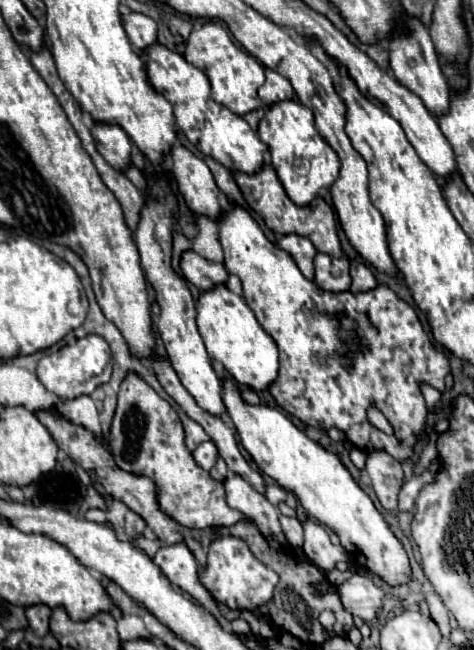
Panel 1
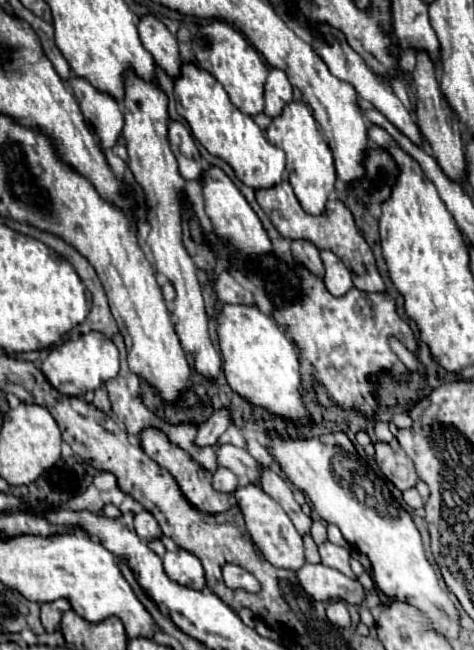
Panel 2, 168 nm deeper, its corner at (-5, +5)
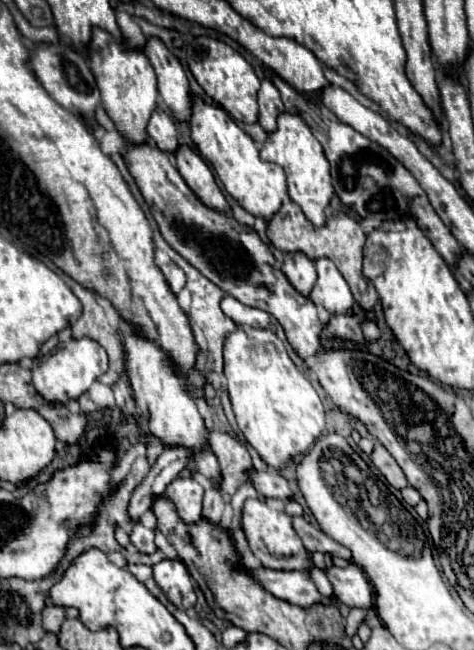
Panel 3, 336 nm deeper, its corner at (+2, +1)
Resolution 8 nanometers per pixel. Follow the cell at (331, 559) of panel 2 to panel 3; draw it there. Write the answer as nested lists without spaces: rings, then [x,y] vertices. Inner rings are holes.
[[[351,563],[351,569],[339,569],[339,567],[327,567],[327,577],[333,583],[335,597],[347,605],[347,607],[359,607],[359,609],[373,609],[375,605],[375,591],[365,575],[365,571]]]

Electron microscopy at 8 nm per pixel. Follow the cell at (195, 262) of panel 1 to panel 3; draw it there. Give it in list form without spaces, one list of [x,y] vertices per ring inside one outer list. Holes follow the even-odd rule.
[[[225,297],[223,303],[221,303],[221,309],[227,317],[231,317],[237,325],[243,325],[243,327],[257,327],[257,329],[267,329],[271,325],[271,315],[267,311],[261,311],[261,309],[253,309],[253,307],[247,307],[243,303],[239,303],[237,299],[233,297]]]

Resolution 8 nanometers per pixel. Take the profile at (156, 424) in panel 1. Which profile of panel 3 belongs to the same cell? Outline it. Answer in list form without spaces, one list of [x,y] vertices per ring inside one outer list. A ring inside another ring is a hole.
[[[179,477],[167,485],[167,499],[175,505],[183,523],[197,523],[201,519],[203,487],[191,477]]]

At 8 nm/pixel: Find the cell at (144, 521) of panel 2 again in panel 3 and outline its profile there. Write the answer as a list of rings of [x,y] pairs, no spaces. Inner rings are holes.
[[[135,523],[131,529],[131,543],[137,547],[137,551],[141,553],[155,553],[157,545],[155,545],[155,533],[147,527],[143,527],[143,523]]]

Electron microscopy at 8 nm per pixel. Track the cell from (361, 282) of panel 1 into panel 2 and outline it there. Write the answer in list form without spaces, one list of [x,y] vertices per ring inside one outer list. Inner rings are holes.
[[[280,181],[278,185],[268,187],[268,189],[256,189],[256,201],[262,207],[262,211],[270,217],[272,225],[278,229],[278,233],[282,237],[310,239],[318,249],[330,249],[354,273],[354,277],[356,277],[354,287],[358,287],[360,291],[368,291],[368,293],[384,291],[384,281],[382,281],[382,277],[378,273],[374,255],[372,255],[368,243],[358,233],[358,229],[354,225],[354,219],[352,219],[352,213],[344,207],[344,203],[328,201],[322,215],[310,215],[300,207],[300,203],[298,203],[298,199],[296,199],[296,195],[292,191],[292,185],[288,181]]]

